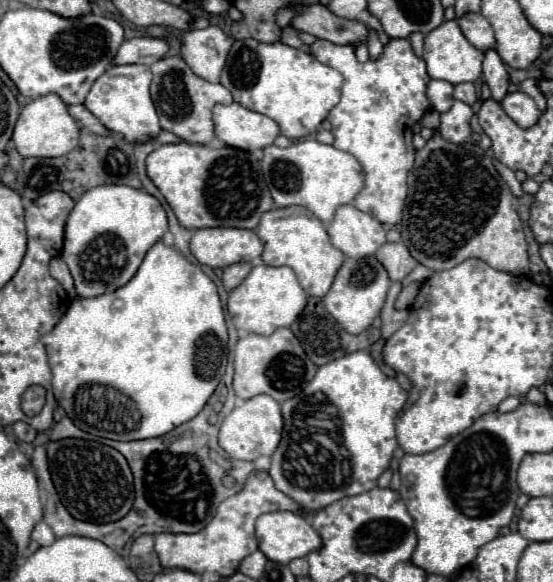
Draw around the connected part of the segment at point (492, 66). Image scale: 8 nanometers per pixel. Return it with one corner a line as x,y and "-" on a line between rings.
488,50
484,54
482,70
484,70
484,80
492,90
492,100
500,102
508,94
508,72
496,50

